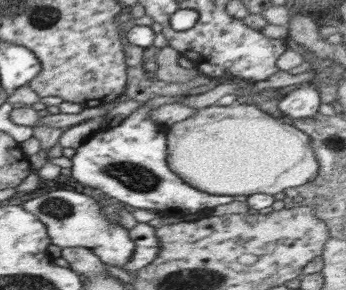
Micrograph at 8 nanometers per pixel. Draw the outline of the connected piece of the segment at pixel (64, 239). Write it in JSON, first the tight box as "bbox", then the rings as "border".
{"bbox":[21,188,134,267],"border":[[[59,188],[44,192],[39,197],[21,204],[23,209],[33,213],[46,227],[51,243],[62,248],[84,247],[92,250],[94,256],[100,258],[104,265],[122,267],[132,261],[134,242],[129,231],[120,224],[107,220],[102,206],[92,197],[77,190]]]}

